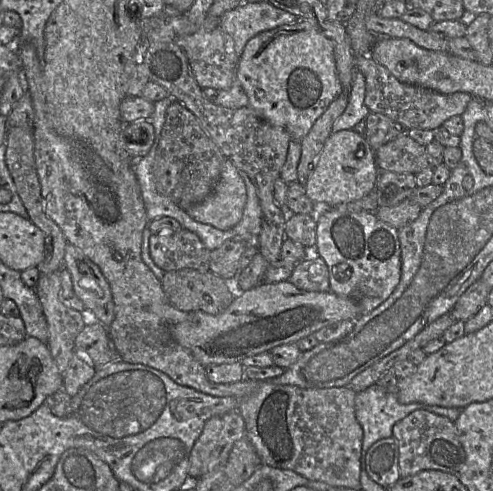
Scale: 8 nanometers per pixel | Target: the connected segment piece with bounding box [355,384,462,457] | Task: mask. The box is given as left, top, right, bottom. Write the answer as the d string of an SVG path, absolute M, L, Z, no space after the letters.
M374 384L366 390L356 393L355 414L357 421L363 429L363 457L371 445L373 445L376 441L392 437L392 429L395 423L402 420L415 410L427 410L435 414L445 416L453 423L458 419L462 411L460 408L433 406L419 402L402 404L399 402L397 394L386 391L378 384Z

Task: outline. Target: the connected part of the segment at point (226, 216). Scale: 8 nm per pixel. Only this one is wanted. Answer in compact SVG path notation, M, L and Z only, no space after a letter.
M226 158L211 194L186 212L195 221L229 230L241 220L246 201L247 190L239 169Z

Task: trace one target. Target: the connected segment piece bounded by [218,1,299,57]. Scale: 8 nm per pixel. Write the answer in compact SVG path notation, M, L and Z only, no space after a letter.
M265 1L243 2L218 19L222 30L234 40L235 51L239 57L246 43L255 35L281 25L299 21L296 15L278 9Z

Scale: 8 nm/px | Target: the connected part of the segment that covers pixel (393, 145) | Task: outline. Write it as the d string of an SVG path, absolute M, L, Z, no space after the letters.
M406 134L380 146L375 151L378 172L418 174L430 167L426 146L420 145Z

